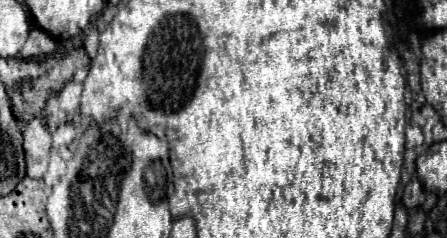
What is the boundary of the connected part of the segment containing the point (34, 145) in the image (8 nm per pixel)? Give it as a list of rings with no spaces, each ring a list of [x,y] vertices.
[[[34,118],[22,132],[24,154],[26,154],[26,174],[30,178],[42,178],[48,168],[48,152],[52,144],[52,132],[42,118]]]

